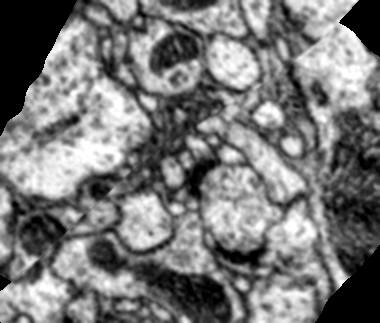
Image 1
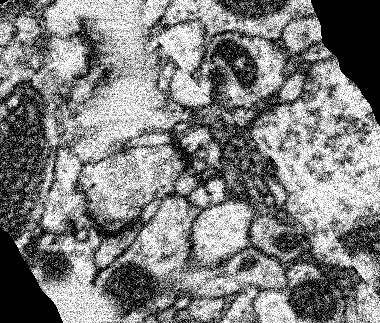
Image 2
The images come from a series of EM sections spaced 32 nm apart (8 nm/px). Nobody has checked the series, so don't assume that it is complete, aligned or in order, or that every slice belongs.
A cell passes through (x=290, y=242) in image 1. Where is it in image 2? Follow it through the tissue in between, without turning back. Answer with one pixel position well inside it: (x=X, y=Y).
(x=65, y=213)

